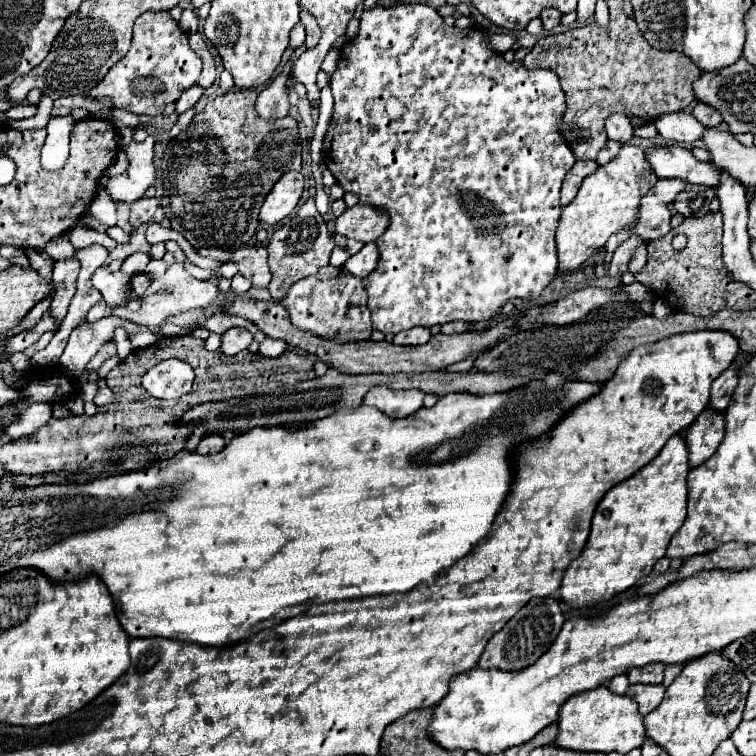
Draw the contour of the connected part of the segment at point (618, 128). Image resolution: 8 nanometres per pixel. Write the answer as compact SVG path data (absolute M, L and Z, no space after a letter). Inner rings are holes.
M611 115L605 121L605 131L609 135L609 139L613 141L621 141L627 143L629 139L633 139L633 127L627 115Z

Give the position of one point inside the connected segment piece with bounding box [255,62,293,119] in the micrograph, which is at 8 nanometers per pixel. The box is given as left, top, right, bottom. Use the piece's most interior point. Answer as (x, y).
(272, 102)

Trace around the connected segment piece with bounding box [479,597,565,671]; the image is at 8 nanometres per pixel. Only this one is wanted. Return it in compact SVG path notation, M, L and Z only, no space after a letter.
M547 597L545 601L531 601L527 603L499 633L495 633L481 659L479 659L479 667L481 669L501 669L501 671L519 671L525 669L529 665L533 665L555 641L555 637L559 635L559 629L563 625L565 617L559 609L559 601L553 597Z

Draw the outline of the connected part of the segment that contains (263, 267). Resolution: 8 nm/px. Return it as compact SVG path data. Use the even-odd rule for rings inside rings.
M263 245L241 247L231 255L229 261L233 261L239 267L239 273L243 277L251 279L255 287L267 287L269 285L271 271L267 265L267 249Z

